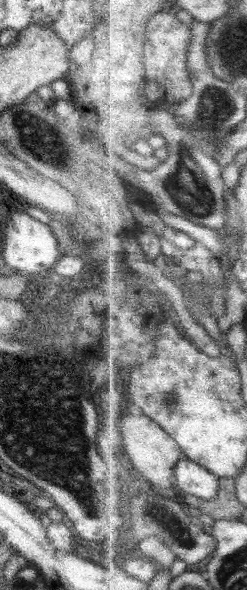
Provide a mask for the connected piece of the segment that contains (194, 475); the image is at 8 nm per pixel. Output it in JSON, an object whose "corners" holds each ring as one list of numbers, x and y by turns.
{"corners":[[187,456,177,467,177,490,180,495,194,494,211,500,220,494,221,478]]}

